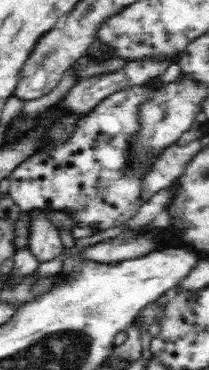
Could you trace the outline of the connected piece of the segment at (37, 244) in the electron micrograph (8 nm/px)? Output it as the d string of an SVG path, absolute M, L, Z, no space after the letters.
M45 209L30 210L28 244L38 262L49 262L64 251L60 232L47 217Z

